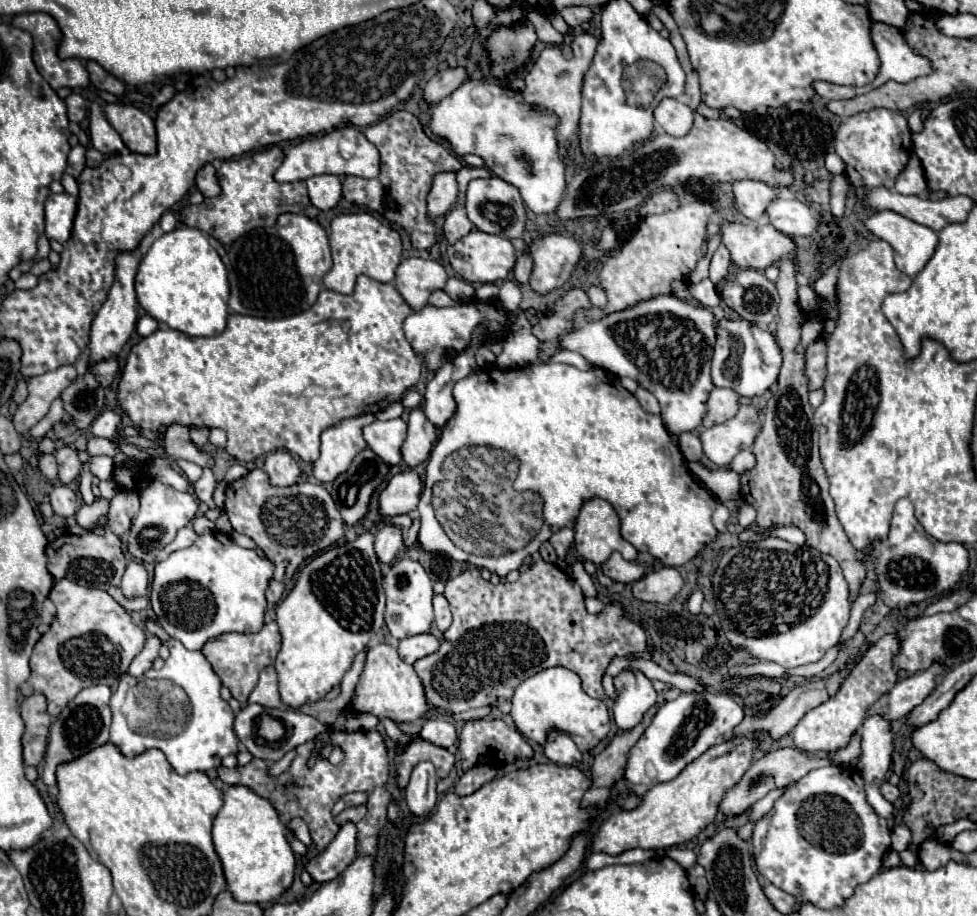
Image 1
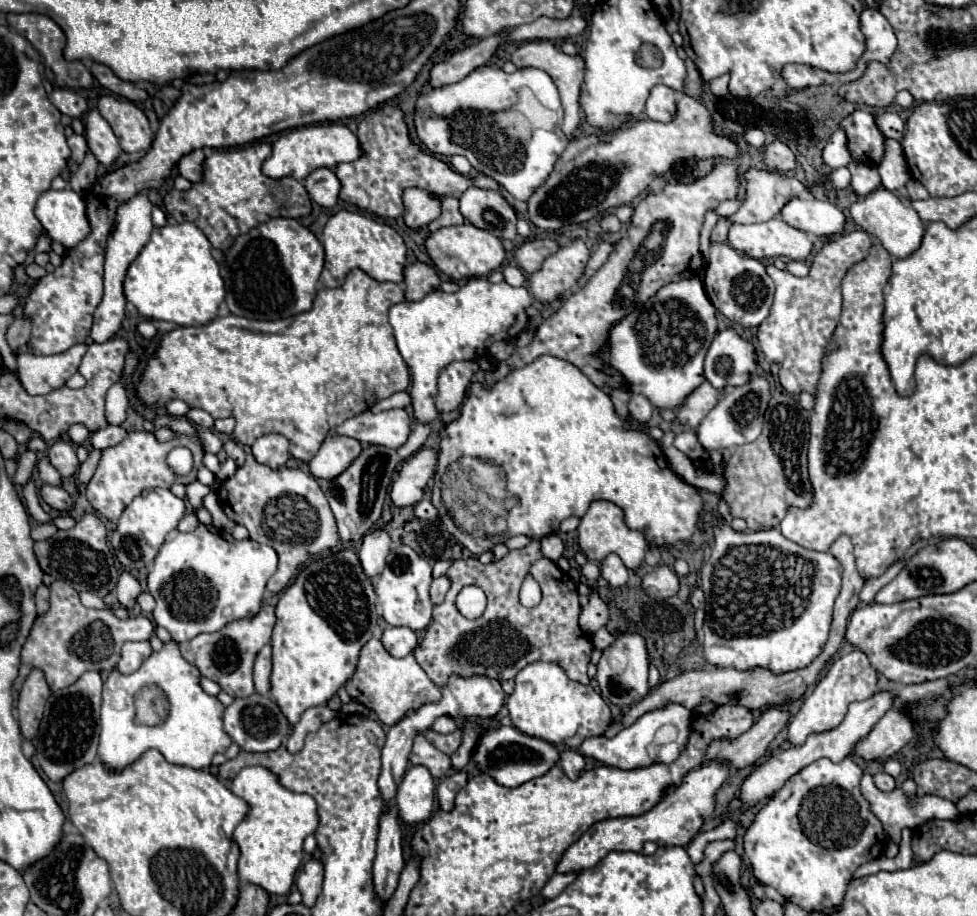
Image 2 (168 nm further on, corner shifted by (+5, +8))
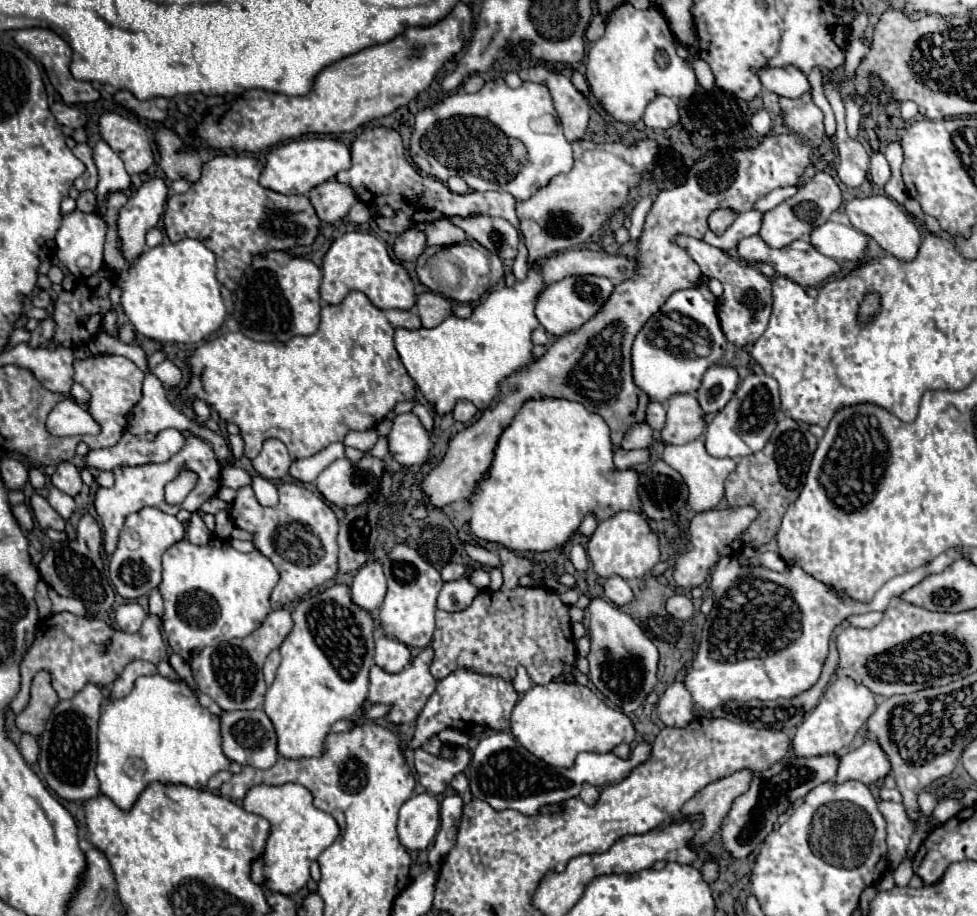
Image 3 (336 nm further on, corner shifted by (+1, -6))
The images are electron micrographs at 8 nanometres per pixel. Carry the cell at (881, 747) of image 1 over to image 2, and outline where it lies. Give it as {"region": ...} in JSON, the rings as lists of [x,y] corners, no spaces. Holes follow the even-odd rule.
{"region":[[[864,772],[860,788],[862,788],[864,798],[870,802],[870,810],[878,816],[878,820],[882,822],[886,834],[896,844],[900,844],[900,832],[902,832],[902,828],[914,828],[914,826],[920,826],[922,822],[928,822],[928,820],[934,820],[934,818],[956,820],[960,816],[960,812],[956,810],[956,806],[950,800],[944,800],[944,798],[938,798],[938,796],[924,796],[924,798],[916,798],[914,802],[910,802],[910,799],[906,797],[900,788],[895,788],[890,792],[882,792],[882,790],[878,790],[874,786],[872,776],[868,772]]]}

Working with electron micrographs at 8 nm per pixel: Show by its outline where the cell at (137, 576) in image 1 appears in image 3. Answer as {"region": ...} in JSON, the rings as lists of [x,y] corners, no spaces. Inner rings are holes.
{"region":[[[126,602],[116,608],[116,624],[122,632],[128,634],[138,632],[144,618],[146,618],[146,610],[138,602]]]}

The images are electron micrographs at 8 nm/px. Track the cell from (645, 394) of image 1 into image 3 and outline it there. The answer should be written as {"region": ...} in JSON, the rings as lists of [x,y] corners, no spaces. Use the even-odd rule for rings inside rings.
{"region":[[[642,422],[642,424],[634,424],[634,428],[630,428],[622,440],[622,450],[638,450],[638,448],[648,448],[652,444],[652,428]]]}

